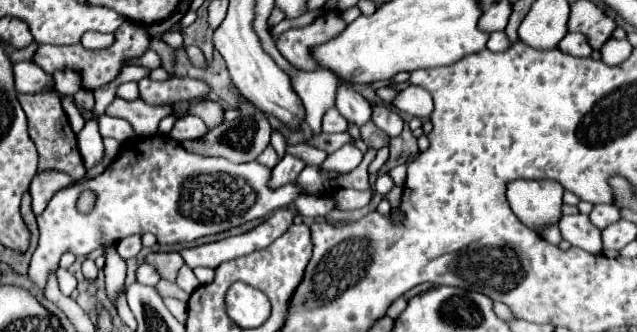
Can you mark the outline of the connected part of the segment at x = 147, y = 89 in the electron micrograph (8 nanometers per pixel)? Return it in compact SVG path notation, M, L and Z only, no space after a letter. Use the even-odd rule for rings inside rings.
M172 78L166 82L140 80L140 98L150 106L174 106L176 102L198 102L210 96L210 86L202 80Z

